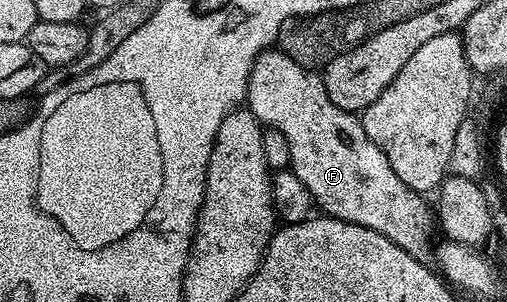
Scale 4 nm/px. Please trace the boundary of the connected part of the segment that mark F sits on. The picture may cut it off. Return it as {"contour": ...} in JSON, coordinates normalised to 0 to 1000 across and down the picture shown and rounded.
{"contour":[[[533,156],[507,192],[499,215],[499,235],[491,252],[491,315],[487,325],[487,358],[515,397],[517,417],[548,427],[558,434],[558,450],[566,457],[566,474],[574,474],[574,526],[570,530],[570,560],[578,566],[582,583],[596,596],[598,613],[615,652],[615,675],[631,695],[635,709],[659,719],[671,732],[690,732],[702,745],[724,752],[732,765],[748,765],[748,778],[755,778],[763,791],[771,791],[771,805],[779,805],[787,818],[795,818],[795,831],[803,831],[815,851],[828,854],[830,834],[846,811],[846,768],[858,758],[858,705],[832,642],[822,639],[815,626],[807,626],[795,593],[787,593],[787,579],[779,579],[779,566],[771,566],[771,540],[763,540],[763,513],[755,513],[755,500],[748,500],[748,487],[740,487],[740,474],[732,474],[732,460],[724,447],[720,424],[712,417],[712,391],[706,377],[686,374],[669,354],[661,354],[661,341],[653,341],[653,328],[645,315],[645,288],[631,238],[600,228],[590,209],[582,209],[582,195],[574,195],[564,175],[548,169],[544,159]]]}

